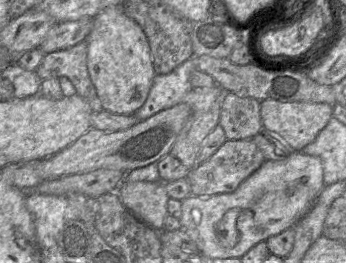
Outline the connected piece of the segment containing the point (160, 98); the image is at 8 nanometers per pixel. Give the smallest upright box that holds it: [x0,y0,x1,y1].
[133,56,196,121]

